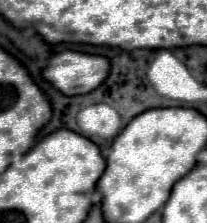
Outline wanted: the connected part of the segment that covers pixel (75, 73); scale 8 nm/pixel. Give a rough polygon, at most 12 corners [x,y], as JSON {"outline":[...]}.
{"outline":[[60,51],[42,77],[64,95],[94,91],[108,77],[100,55]]}

